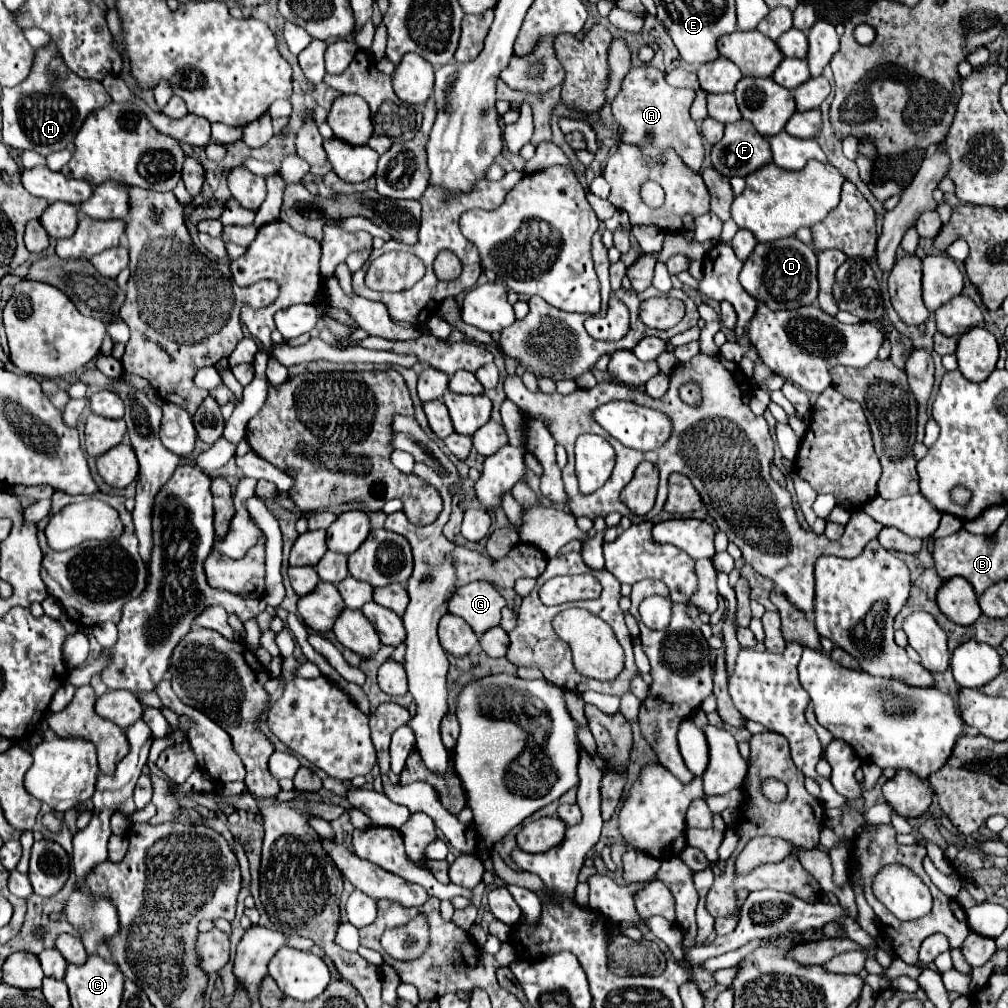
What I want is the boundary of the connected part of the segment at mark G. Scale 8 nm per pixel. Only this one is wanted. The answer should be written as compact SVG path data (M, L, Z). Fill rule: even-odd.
M473 581L455 591L449 599L449 613L459 615L477 635L483 635L499 625L501 609L505 605L505 599L491 583Z

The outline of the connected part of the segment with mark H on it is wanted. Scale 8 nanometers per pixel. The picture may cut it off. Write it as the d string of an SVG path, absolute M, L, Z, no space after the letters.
M53 41L37 49L31 69L33 71L27 75L25 81L21 81L15 87L1 89L3 107L1 135L3 143L17 151L35 151L39 155L49 155L53 151L65 149L73 141L81 123L87 119L89 111L109 105L111 95L105 93L99 81L81 79L73 71L69 71Z

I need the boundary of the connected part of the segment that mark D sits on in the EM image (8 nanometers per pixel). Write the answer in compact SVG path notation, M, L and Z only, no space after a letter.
M795 237L777 243L759 243L751 257L745 261L739 281L753 299L765 303L771 311L797 309L817 299L817 255L809 245Z

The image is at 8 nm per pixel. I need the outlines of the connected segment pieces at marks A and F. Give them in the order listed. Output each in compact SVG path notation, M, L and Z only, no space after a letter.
M637 65L633 67L621 85L619 95L613 99L613 117L617 125L625 129L623 135L619 135L619 143L637 145L647 157L661 159L661 153L665 149L675 149L679 159L691 167L691 171L699 171L705 149L703 149L703 137L697 131L695 121L689 115L689 107L695 99L693 89L677 89L671 87L665 81L665 75L653 67L653 65Z
M741 119L725 127L723 139L713 145L711 161L723 175L745 177L771 163L771 149L767 139L749 121Z

